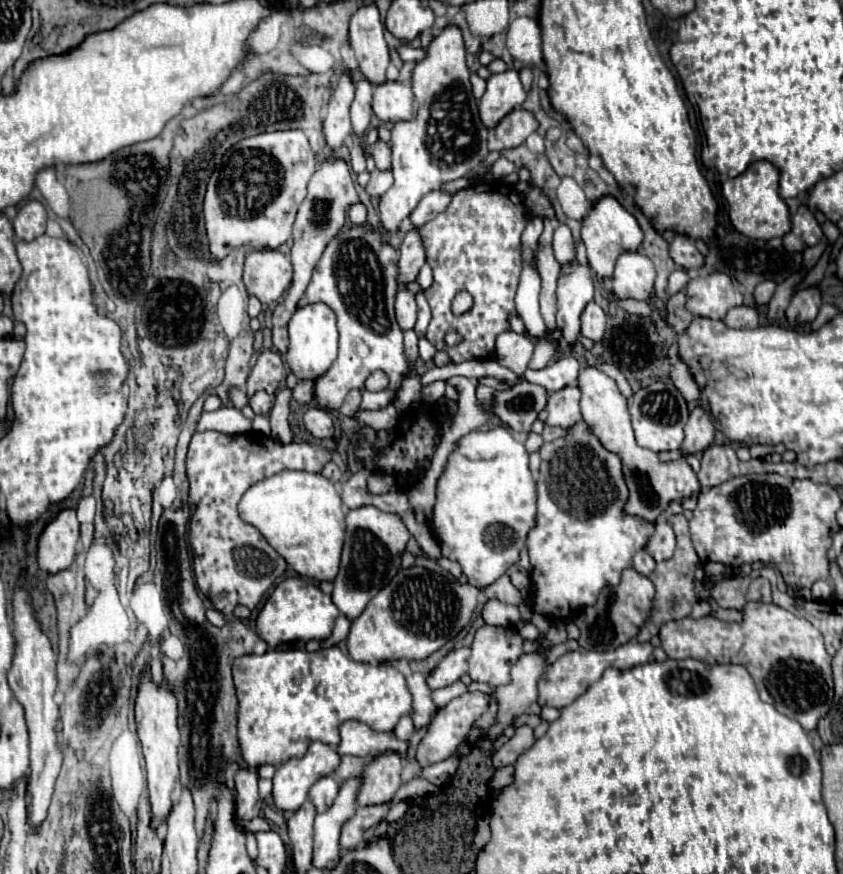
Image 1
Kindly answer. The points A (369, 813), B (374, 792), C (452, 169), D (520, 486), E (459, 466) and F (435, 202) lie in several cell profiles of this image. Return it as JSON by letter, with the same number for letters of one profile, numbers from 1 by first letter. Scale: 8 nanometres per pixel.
{"A":1,"B":2,"C":3,"D":4,"E":4,"F":5}

